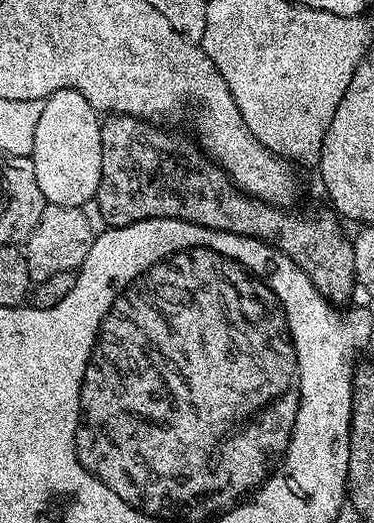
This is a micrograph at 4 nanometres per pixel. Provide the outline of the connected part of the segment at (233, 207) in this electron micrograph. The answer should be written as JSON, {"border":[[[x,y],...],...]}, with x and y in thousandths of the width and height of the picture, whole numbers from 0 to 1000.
{"border":[[[297,220],[270,237],[270,350],[249,392],[265,398],[289,432],[334,434],[388,419],[460,415],[676,453],[783,495],[826,526],[861,574],[909,587],[936,572],[939,558],[955,553],[949,470],[941,455],[917,447],[909,417],[882,398],[767,407],[778,403],[663,377],[519,275],[414,239],[422,237],[358,220]]]}

